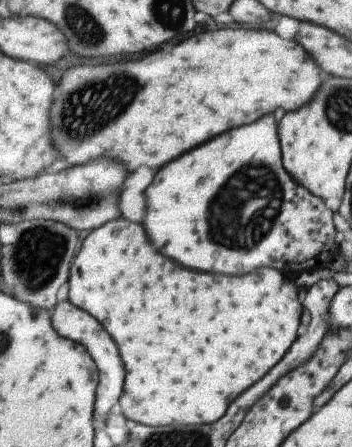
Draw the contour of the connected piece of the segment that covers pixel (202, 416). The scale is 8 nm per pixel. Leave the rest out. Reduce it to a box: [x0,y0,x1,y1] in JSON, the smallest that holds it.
[67,218,301,427]

